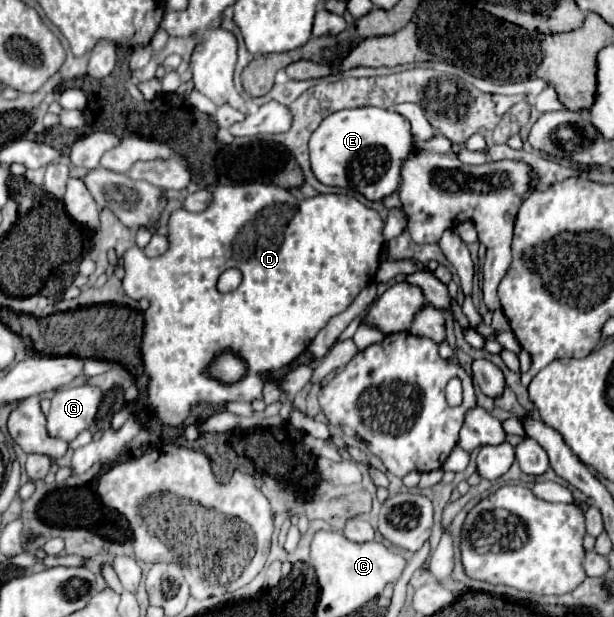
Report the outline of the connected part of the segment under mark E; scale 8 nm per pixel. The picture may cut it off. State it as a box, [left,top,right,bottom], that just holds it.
[310,106,416,200]

